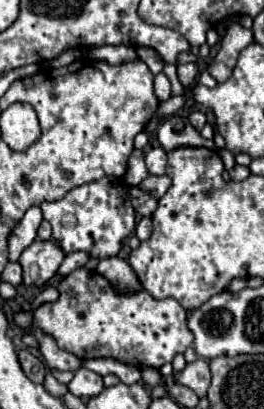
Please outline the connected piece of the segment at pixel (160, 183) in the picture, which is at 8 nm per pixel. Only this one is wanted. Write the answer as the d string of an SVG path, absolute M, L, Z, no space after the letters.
M165 174L165 176L147 176L147 178L139 184L139 188L141 188L143 192L151 194L151 196L157 198L157 200L167 192L169 186L171 186L171 178L167 178L167 174Z

